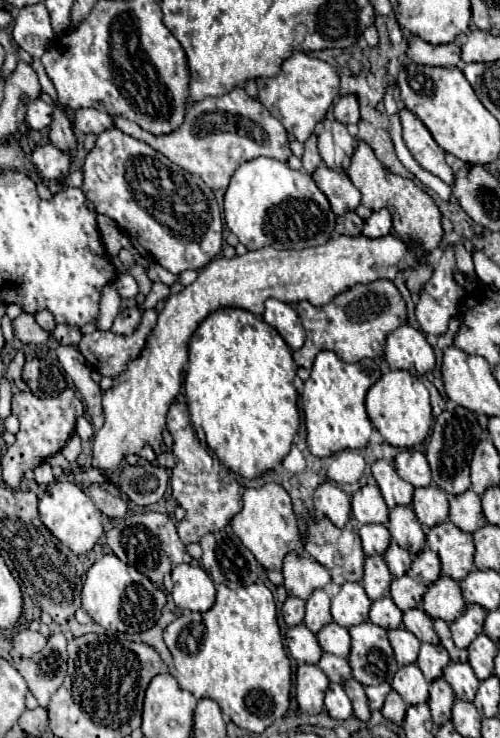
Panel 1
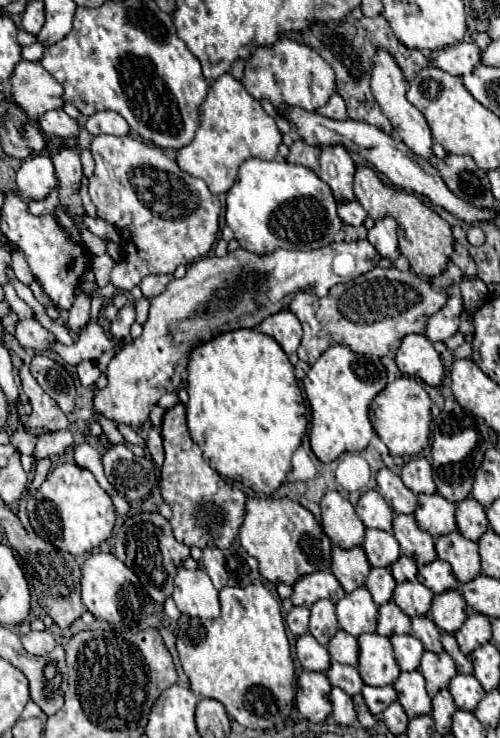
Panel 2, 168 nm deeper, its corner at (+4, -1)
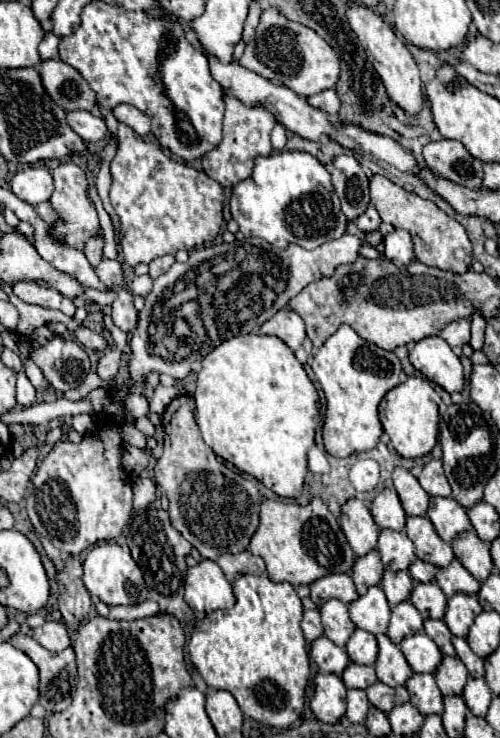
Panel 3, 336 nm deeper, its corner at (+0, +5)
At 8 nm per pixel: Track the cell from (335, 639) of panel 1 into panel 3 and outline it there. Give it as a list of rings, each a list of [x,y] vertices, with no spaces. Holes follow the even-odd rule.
[[[355,630],[353,636],[349,638],[345,650],[347,650],[351,662],[365,664],[365,666],[373,666],[377,660],[377,654],[379,654],[377,638],[365,630]]]

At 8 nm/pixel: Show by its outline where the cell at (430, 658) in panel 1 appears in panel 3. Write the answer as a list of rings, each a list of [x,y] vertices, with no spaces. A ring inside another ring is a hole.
[[[445,656],[439,670],[435,672],[435,678],[443,696],[461,696],[469,672],[457,656]]]

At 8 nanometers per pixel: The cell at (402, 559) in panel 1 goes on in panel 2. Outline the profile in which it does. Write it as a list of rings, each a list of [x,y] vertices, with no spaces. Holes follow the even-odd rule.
[[[399,556],[399,560],[391,564],[391,572],[393,572],[393,578],[397,582],[413,580],[415,574],[417,574],[417,564],[411,558],[407,558],[407,556]]]

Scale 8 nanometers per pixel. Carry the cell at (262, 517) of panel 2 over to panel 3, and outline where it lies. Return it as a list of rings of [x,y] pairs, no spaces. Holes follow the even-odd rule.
[[[313,498],[307,506],[299,506],[295,502],[263,500],[261,524],[251,538],[249,550],[265,560],[269,578],[273,582],[291,582],[293,586],[313,584],[315,580],[329,574],[351,572],[357,560],[337,518],[319,498]]]

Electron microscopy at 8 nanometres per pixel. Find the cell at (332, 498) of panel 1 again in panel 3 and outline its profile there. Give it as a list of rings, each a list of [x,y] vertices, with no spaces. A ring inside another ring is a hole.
[[[357,498],[349,500],[343,506],[341,528],[357,556],[365,556],[369,550],[373,550],[377,546],[377,538],[379,538],[381,530],[377,528],[367,504]]]

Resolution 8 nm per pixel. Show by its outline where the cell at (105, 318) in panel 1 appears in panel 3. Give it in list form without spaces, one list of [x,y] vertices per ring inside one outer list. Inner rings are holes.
[[[119,122],[117,130],[119,148],[111,162],[111,204],[115,214],[119,216],[121,224],[121,248],[125,262],[129,266],[137,266],[139,262],[151,262],[165,254],[175,254],[177,250],[191,250],[195,246],[201,246],[205,242],[215,240],[215,236],[221,230],[223,224],[223,188],[217,180],[209,178],[205,172],[199,172],[193,166],[187,166],[183,162],[171,162],[169,156],[163,154],[163,150],[155,144],[147,144],[143,140],[137,140],[133,130]]]

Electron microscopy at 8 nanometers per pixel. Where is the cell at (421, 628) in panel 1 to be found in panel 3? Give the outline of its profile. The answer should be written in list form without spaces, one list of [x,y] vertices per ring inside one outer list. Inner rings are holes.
[[[425,620],[425,634],[435,642],[439,644],[439,650],[445,654],[445,656],[455,656],[455,648],[451,644],[451,630],[447,628],[447,624],[443,620]]]

